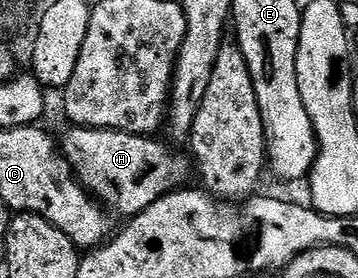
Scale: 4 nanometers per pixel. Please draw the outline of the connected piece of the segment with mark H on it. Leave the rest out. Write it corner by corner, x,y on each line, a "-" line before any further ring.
78,126
68,127
68,132
61,136
61,151
75,175
79,178
79,183
92,193
94,199
102,202
104,205
116,208
123,215
123,218
136,216
138,212
143,212
157,198
165,194
175,192
184,187
187,180
193,176
193,160
190,155
182,156
179,152
174,152
170,148
170,143
162,144
151,136
138,136
128,132
114,132
108,128
80,128

